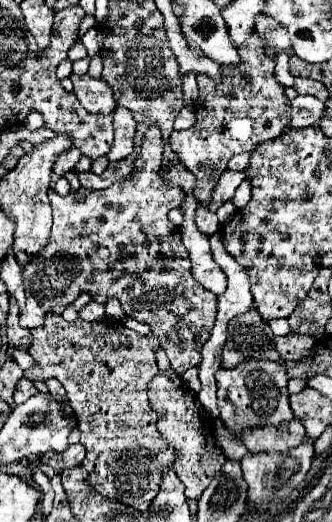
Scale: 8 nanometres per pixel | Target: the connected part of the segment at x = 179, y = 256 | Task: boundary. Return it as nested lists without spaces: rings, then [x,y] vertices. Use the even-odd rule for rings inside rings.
[[[152,125],[144,133],[140,153],[134,161],[132,177],[116,181],[102,191],[80,187],[66,197],[60,197],[54,189],[48,191],[54,211],[54,225],[50,231],[50,241],[46,243],[46,247],[42,247],[42,251],[38,251],[36,259],[26,263],[22,273],[26,287],[26,307],[20,313],[22,327],[42,327],[44,315],[52,307],[60,305],[60,301],[72,303],[80,293],[92,295],[92,301],[100,305],[104,305],[108,299],[118,299],[128,317],[134,317],[136,321],[148,325],[160,339],[164,351],[168,353],[170,365],[178,375],[184,375],[190,367],[196,367],[200,363],[200,347],[202,343],[206,343],[216,319],[216,295],[194,283],[194,277],[190,273],[190,259],[178,235],[178,227],[168,219],[168,211],[180,207],[184,191],[178,185],[164,181],[160,169],[162,153],[164,147],[160,127]]]

